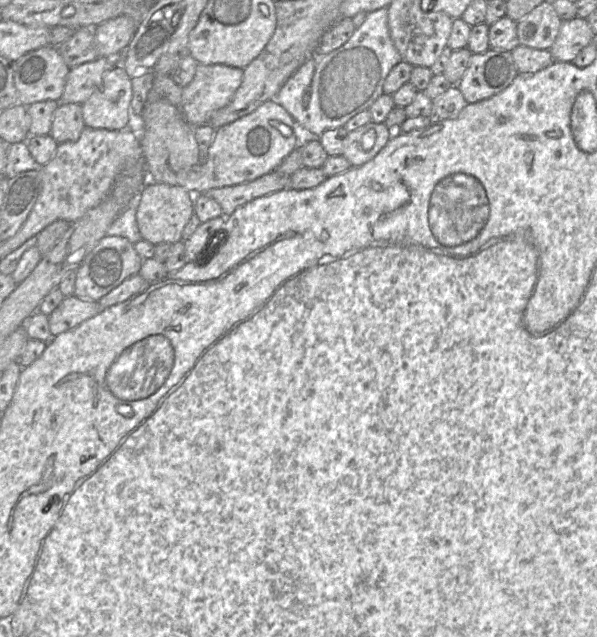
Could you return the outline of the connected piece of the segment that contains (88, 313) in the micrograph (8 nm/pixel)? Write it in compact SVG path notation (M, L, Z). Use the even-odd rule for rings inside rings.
M75 295L65 297L58 307L48 315L53 337L71 330L101 312L97 301L82 299Z

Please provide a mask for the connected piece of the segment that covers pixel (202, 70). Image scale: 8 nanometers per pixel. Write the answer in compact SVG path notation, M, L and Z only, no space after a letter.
M199 64L192 81L182 87L181 114L193 127L208 125L210 115L230 102L242 78L242 68Z

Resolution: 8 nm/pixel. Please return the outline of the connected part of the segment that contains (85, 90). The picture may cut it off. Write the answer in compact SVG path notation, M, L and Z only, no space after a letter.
M121 56L99 57L70 69L59 102L82 105L101 86L105 74L118 64Z

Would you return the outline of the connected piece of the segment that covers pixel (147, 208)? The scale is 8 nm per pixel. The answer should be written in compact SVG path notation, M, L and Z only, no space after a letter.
M148 181L137 199L136 221L143 240L158 245L182 241L182 231L194 213L194 195L177 185Z

